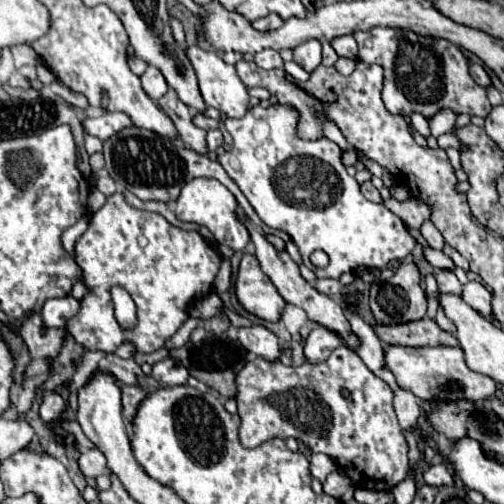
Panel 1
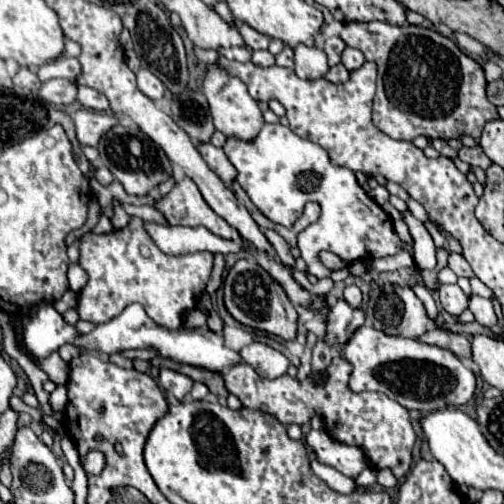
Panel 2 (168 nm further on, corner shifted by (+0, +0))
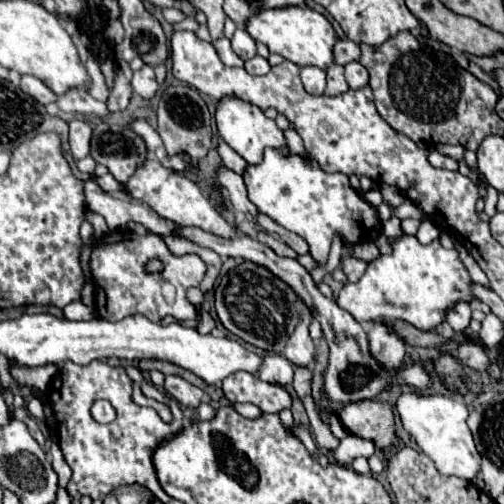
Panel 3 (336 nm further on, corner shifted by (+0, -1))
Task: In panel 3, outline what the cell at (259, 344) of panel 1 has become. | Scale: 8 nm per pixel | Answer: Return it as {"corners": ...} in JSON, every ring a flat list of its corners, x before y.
{"corners":[[267,353,267,355,263,355,263,363,261,363,257,377,261,381,267,381,267,383,289,385,291,379,293,379,293,365,283,355]]}

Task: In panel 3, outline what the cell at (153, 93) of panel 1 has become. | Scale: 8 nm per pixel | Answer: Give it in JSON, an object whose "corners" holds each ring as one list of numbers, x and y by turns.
{"corners":[[143,65,139,71,133,73,131,87,135,93,139,93,143,99,153,99,157,93,157,81,155,81,155,71,149,65]]}

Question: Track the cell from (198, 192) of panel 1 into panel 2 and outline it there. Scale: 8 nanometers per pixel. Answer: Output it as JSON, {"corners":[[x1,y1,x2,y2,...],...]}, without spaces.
{"corners":[[187,176,181,182,177,182,167,196,157,196,153,206,167,218,169,224,205,226,221,238,241,240,239,232,209,208,197,184]]}

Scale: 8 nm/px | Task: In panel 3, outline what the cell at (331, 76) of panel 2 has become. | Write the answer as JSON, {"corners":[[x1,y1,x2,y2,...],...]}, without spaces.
{"corners":[[331,63,327,67,327,89,325,89,325,95,339,95,343,91,347,91,349,85,343,77,343,67,337,65,337,63]]}

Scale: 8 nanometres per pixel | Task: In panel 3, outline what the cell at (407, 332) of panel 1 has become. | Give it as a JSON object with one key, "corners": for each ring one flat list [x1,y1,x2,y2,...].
{"corners":[[475,341,461,343,459,349,457,349,457,359,461,363,465,363,467,367,477,369,477,371,483,371,489,365,489,359,487,359,487,353,485,353,483,345,479,345]]}

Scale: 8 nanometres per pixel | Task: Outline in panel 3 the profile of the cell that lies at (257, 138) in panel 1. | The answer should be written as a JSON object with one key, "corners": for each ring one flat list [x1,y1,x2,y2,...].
{"corners":[[289,147,271,149,263,153,263,161,247,165,243,173,251,203,275,223,303,237,309,253,319,267,327,263,333,237,339,235,343,245,359,245,375,241,381,233,381,219,373,205,369,205,349,183,345,173,327,173,317,161,305,153,293,153]]}

